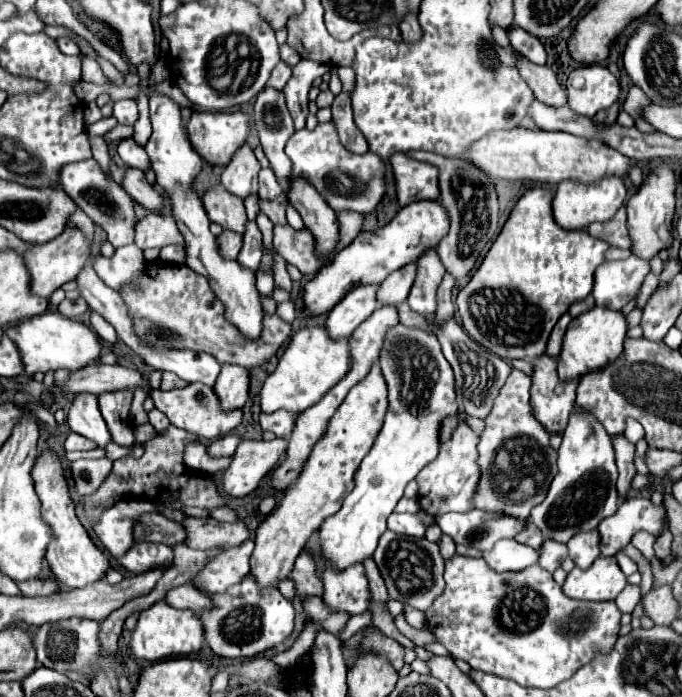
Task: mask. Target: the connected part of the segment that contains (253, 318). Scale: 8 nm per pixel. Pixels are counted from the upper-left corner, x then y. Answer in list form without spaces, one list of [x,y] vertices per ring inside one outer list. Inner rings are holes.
[[[153,94],[149,98],[149,108],[151,108],[151,122],[153,122],[153,134],[145,146],[151,168],[157,174],[157,184],[163,186],[163,190],[171,198],[173,206],[173,218],[185,238],[187,244],[187,266],[193,268],[195,272],[203,274],[209,280],[209,286],[213,294],[223,302],[225,306],[225,318],[245,336],[251,340],[257,340],[263,330],[263,306],[261,306],[261,296],[255,288],[255,274],[249,274],[249,270],[241,270],[237,262],[225,262],[217,254],[217,242],[215,236],[209,232],[209,218],[203,210],[201,200],[197,198],[193,190],[193,178],[201,170],[201,158],[193,150],[187,134],[183,132],[181,126],[181,114],[179,114],[179,104],[171,102],[165,96]]]

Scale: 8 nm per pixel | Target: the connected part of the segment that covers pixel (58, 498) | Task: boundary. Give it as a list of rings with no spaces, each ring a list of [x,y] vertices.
[[[43,452],[33,466],[33,480],[35,480],[35,492],[41,500],[41,516],[49,522],[49,526],[55,532],[55,540],[49,544],[47,550],[47,562],[49,568],[55,576],[55,580],[61,584],[65,590],[75,590],[75,588],[85,588],[87,584],[93,584],[109,572],[109,560],[105,554],[91,542],[87,530],[75,516],[75,504],[69,496],[67,482],[63,478],[61,462],[53,452]]]

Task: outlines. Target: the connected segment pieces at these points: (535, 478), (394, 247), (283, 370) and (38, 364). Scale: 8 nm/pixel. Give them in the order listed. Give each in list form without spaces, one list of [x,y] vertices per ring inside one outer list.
[[[513,370],[501,388],[499,396],[493,402],[491,412],[487,414],[485,428],[479,434],[479,468],[481,468],[481,478],[473,496],[473,508],[483,510],[483,512],[495,512],[495,514],[507,514],[513,518],[529,518],[529,512],[541,504],[549,492],[549,486],[557,474],[557,450],[551,446],[551,434],[543,428],[543,424],[533,416],[531,402],[529,402],[529,390],[531,390],[531,376],[523,374],[521,370]]]
[[[439,200],[413,202],[397,212],[397,216],[375,232],[361,232],[349,246],[333,256],[313,280],[305,286],[305,310],[313,316],[333,310],[333,306],[359,284],[381,284],[391,272],[417,262],[421,254],[431,250],[449,232],[449,212]]]
[[[305,326],[291,336],[289,346],[279,358],[277,368],[267,376],[261,388],[261,410],[273,414],[277,410],[289,410],[299,414],[315,402],[319,402],[341,378],[351,370],[349,338],[331,338],[325,326]]]
[[[45,312],[35,318],[17,322],[13,326],[7,326],[3,334],[17,346],[25,372],[29,376],[33,376],[35,372],[47,372],[47,370],[59,370],[59,368],[73,372],[73,370],[79,370],[81,366],[89,366],[101,354],[101,344],[97,334],[85,324],[69,320],[59,312]]]

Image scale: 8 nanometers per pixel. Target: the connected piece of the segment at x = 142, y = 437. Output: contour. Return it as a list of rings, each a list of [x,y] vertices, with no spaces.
[[[147,423],[144,425],[139,425],[134,428],[135,439],[139,443],[144,443],[156,436],[156,431],[151,426],[151,424]]]

